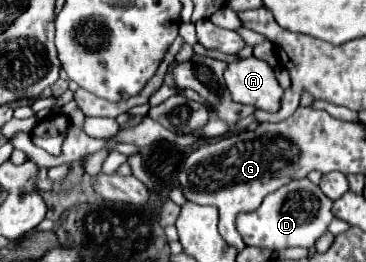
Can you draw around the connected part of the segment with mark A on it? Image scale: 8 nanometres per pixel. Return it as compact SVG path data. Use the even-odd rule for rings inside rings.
M256 57L238 59L228 65L224 73L232 99L244 105L252 105L260 111L276 113L282 105L284 89L280 87L274 69Z

